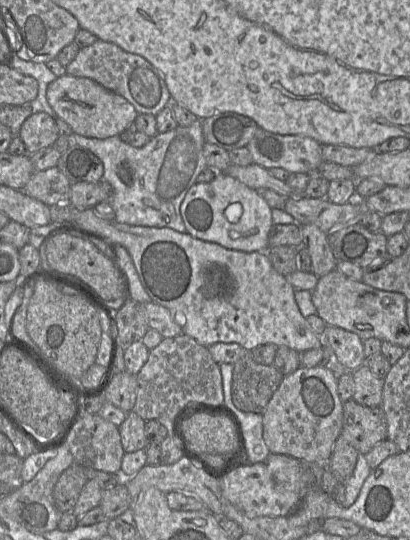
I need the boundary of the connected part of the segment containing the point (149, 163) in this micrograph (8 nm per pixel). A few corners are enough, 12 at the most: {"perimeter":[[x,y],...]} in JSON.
{"perimeter":[[200,119],[140,148],[74,132],[103,162],[117,222],[186,233],[208,167]]}

